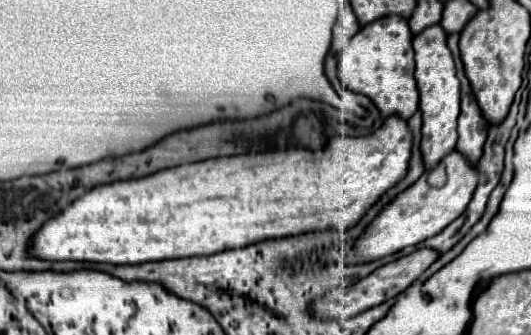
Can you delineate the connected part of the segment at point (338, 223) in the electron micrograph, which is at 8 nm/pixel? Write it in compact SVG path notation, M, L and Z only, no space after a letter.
M397 114L369 136L333 136L321 150L287 148L273 152L211 158L195 164L181 164L157 174L103 184L77 198L59 218L51 218L35 238L31 254L45 260L89 260L109 264L139 264L151 260L171 260L187 256L209 256L215 252L243 248L253 242L297 236L305 232L353 228L365 212L395 184L399 184L411 160L413 134L407 120Z

